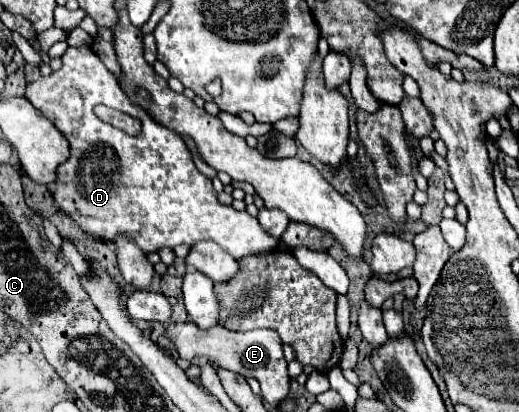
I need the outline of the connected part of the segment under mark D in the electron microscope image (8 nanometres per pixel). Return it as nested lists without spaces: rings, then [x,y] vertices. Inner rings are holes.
[[[88,45],[68,47],[62,55],[62,67],[58,71],[52,71],[48,77],[40,77],[26,85],[26,99],[44,117],[48,117],[70,143],[70,157],[56,171],[52,197],[56,201],[56,207],[72,217],[72,221],[90,237],[98,241],[116,241],[118,237],[128,237],[146,255],[162,247],[192,247],[200,241],[214,241],[236,261],[248,255],[268,253],[278,245],[274,237],[268,237],[260,229],[256,217],[248,215],[246,211],[236,211],[234,207],[218,203],[212,181],[196,169],[182,137],[176,131],[152,121],[152,117],[148,117],[148,113],[140,105],[134,105],[120,89],[114,75],[104,67],[100,57]],[[96,105],[106,105],[140,119],[142,133],[138,137],[130,137],[124,131],[104,123],[94,115]]]

